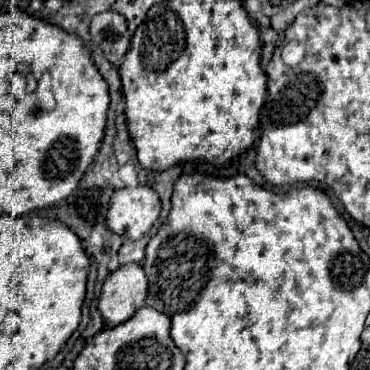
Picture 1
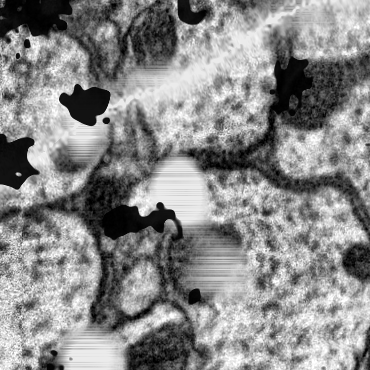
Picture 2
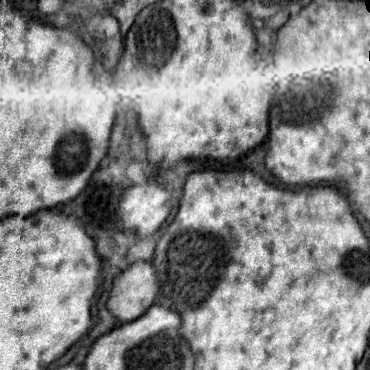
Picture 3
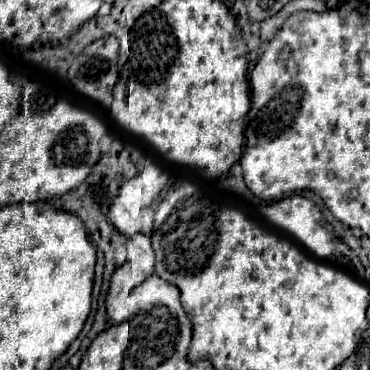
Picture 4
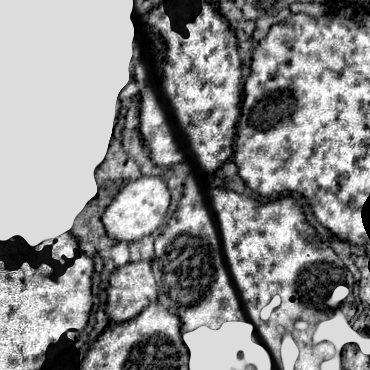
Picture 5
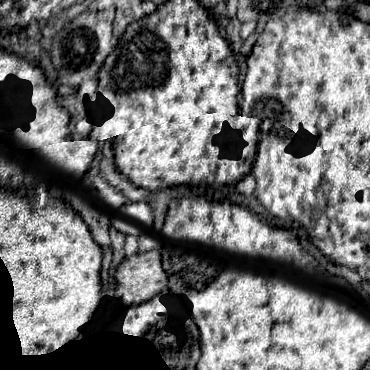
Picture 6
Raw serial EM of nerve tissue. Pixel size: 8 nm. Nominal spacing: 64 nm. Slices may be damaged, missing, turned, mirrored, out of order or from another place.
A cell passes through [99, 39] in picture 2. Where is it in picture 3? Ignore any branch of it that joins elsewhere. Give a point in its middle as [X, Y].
[105, 30]

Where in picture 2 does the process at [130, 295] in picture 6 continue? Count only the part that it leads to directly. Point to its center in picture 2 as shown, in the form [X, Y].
[140, 287]

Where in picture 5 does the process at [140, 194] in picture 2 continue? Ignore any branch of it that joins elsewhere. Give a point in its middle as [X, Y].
[137, 212]

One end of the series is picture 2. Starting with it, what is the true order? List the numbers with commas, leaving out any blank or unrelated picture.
2, 3, 1, 4, 5, 6

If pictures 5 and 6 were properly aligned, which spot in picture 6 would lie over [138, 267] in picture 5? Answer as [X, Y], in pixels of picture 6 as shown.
[148, 256]

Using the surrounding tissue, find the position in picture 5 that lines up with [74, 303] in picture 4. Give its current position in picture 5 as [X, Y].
[77, 302]

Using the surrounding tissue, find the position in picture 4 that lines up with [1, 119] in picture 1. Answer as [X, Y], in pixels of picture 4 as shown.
[14, 105]

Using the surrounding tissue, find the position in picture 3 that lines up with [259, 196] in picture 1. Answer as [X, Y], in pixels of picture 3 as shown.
[267, 195]

